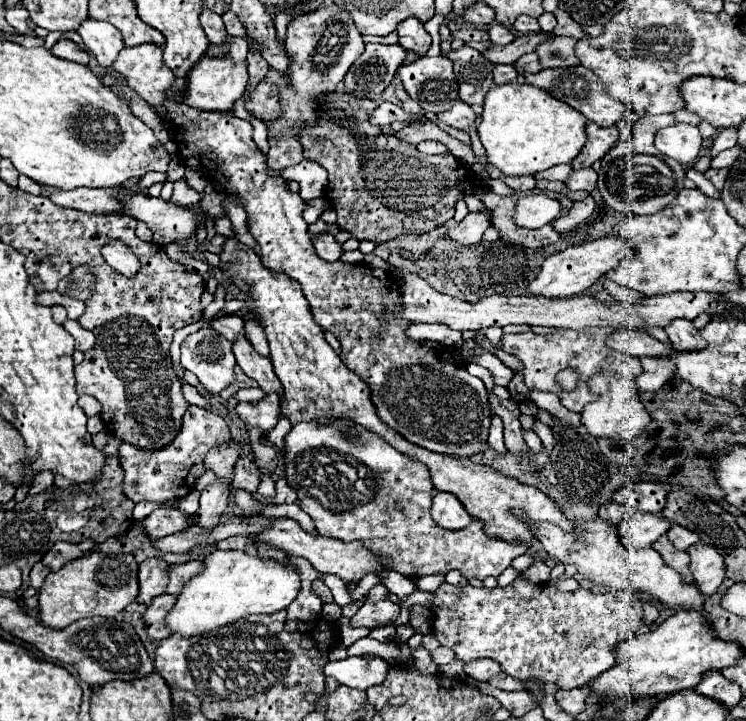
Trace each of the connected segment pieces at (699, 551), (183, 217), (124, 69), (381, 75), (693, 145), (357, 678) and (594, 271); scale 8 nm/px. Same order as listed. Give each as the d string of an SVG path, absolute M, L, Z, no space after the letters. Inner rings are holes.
M698 542L688 548L690 554L690 570L694 574L694 582L704 596L712 596L724 580L724 560L722 556L708 544Z
M120 188L118 198L122 202L122 212L144 222L156 236L158 244L176 242L196 232L194 212L202 212L198 208L186 210L182 206L174 206L162 198L152 198L144 194L128 194L128 190Z
M158 44L124 48L112 68L152 106L160 104L166 88L176 82L174 72L162 62L162 46Z
M366 44L364 54L350 66L348 74L344 76L346 92L384 92L404 58L406 50L400 44Z
M674 124L674 126L658 130L654 144L660 150L660 154L666 154L678 160L680 164L692 164L698 158L702 136L696 126Z
M376 654L326 662L326 666L322 668L326 678L334 678L344 686L360 688L360 690L382 684L386 678L386 670L388 670L388 664Z
M618 236L598 238L594 242L584 242L580 246L570 246L550 258L544 260L538 276L528 284L528 296L544 296L544 298L572 298L582 294L588 286L592 286L602 274L612 270L622 258L630 256L630 244L622 242Z

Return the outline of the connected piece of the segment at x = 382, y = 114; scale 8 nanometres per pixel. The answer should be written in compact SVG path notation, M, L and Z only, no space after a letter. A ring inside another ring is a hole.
M382 102L370 116L370 124L374 126L384 126L384 124L392 124L392 122L404 122L404 124L412 124L416 122L416 116L412 114L406 114L400 106L392 104L392 102Z

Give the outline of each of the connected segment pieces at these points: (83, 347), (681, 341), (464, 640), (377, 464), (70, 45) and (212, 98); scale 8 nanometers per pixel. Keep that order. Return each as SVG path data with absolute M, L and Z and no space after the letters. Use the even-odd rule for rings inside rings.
M66 320L66 322L64 322L64 328L74 336L74 340L76 340L76 350L88 352L88 350L94 348L94 340L96 340L94 334L92 334L90 330L82 328L76 320Z
M676 318L664 330L666 330L666 334L668 334L670 342L672 342L672 348L678 350L678 352L696 350L696 348L706 346L706 342L702 342L702 338L698 336L698 330L694 328L694 324L690 320Z
M516 578L512 584L504 588L496 586L492 590L474 586L458 588L444 582L434 594L434 636L442 646L452 648L460 660L470 662L476 658L492 658L500 662L508 676L520 682L554 682L562 690L580 688L590 678L596 678L608 670L608 666L614 666L612 648L644 628L642 594L630 592L594 594L588 588L580 588L576 592L558 592L552 586L552 580L546 584L530 584L522 578Z
M340 418L332 420L330 424L320 424L314 420L294 424L284 438L282 454L286 482L296 490L300 508L314 520L318 532L322 536L340 538L342 542L362 542L390 570L412 578L460 570L460 574L468 580L484 580L488 576L500 576L516 556L526 552L526 546L510 546L508 542L486 536L478 520L472 520L462 530L446 530L438 526L430 514L434 486L426 466L394 450L386 440L370 430L364 430L362 426Z
M68 38L58 40L52 48L52 54L62 58L62 60L72 60L72 62L78 62L78 64L88 64L88 60L90 60L90 56L76 42L72 42Z
M204 56L186 76L186 90L176 98L198 110L230 110L234 102L242 96L248 82L246 64L234 64L230 58L208 58Z

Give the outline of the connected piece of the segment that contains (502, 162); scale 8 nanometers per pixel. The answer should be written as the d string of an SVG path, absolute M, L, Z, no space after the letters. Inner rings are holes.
M494 84L484 98L478 136L486 148L488 164L502 174L534 176L550 166L570 164L580 154L586 144L586 118L532 84Z

